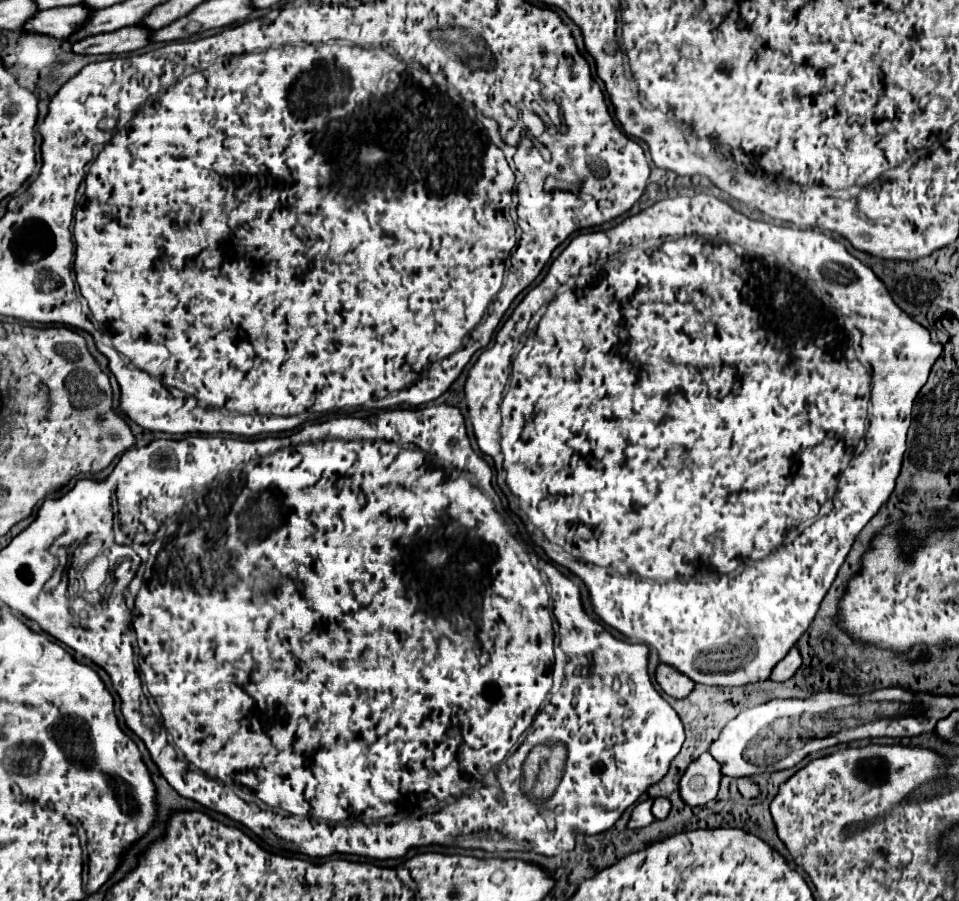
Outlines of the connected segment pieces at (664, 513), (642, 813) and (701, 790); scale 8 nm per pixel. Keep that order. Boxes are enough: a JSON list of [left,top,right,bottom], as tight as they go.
[[464,194,942,686],[628,798,656,828],[682,752,720,806]]

